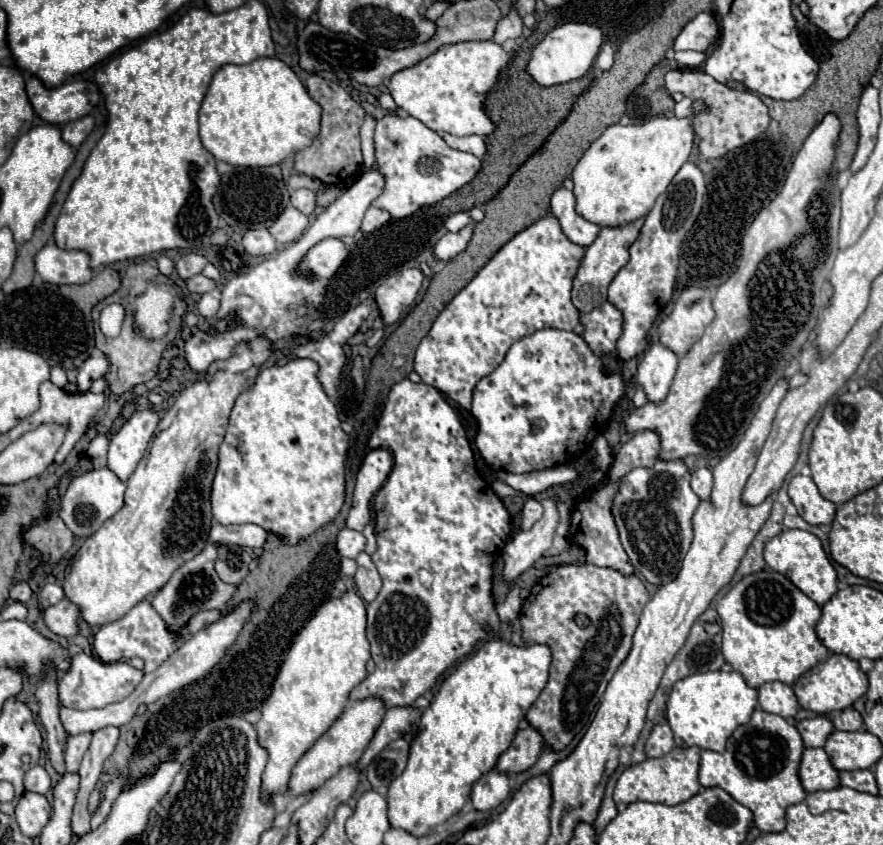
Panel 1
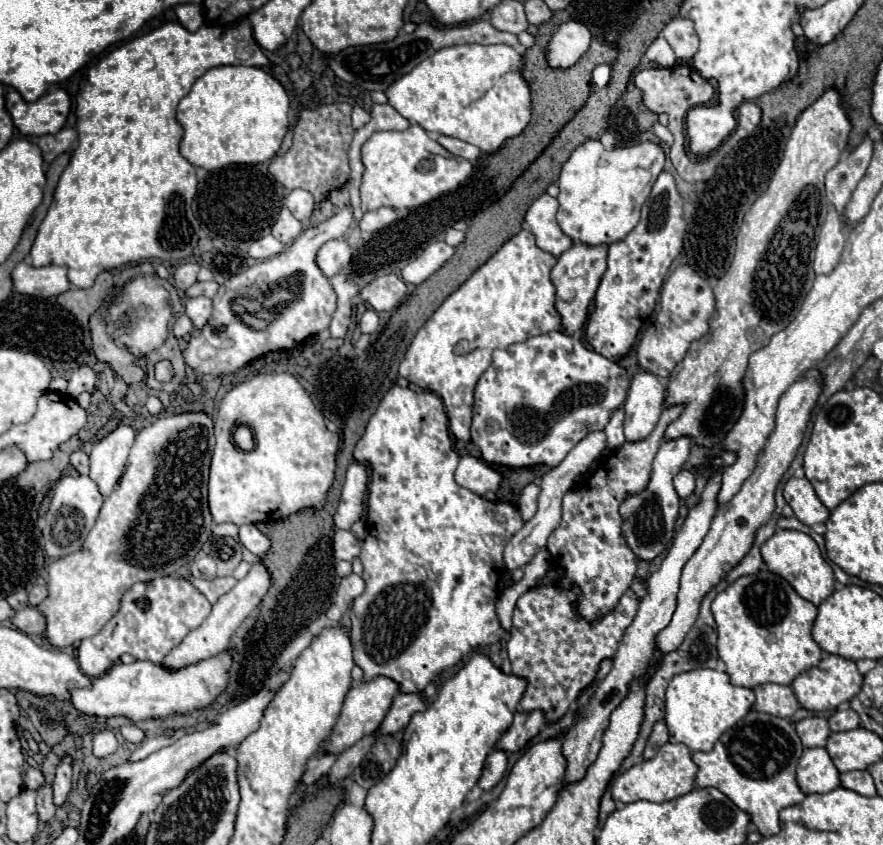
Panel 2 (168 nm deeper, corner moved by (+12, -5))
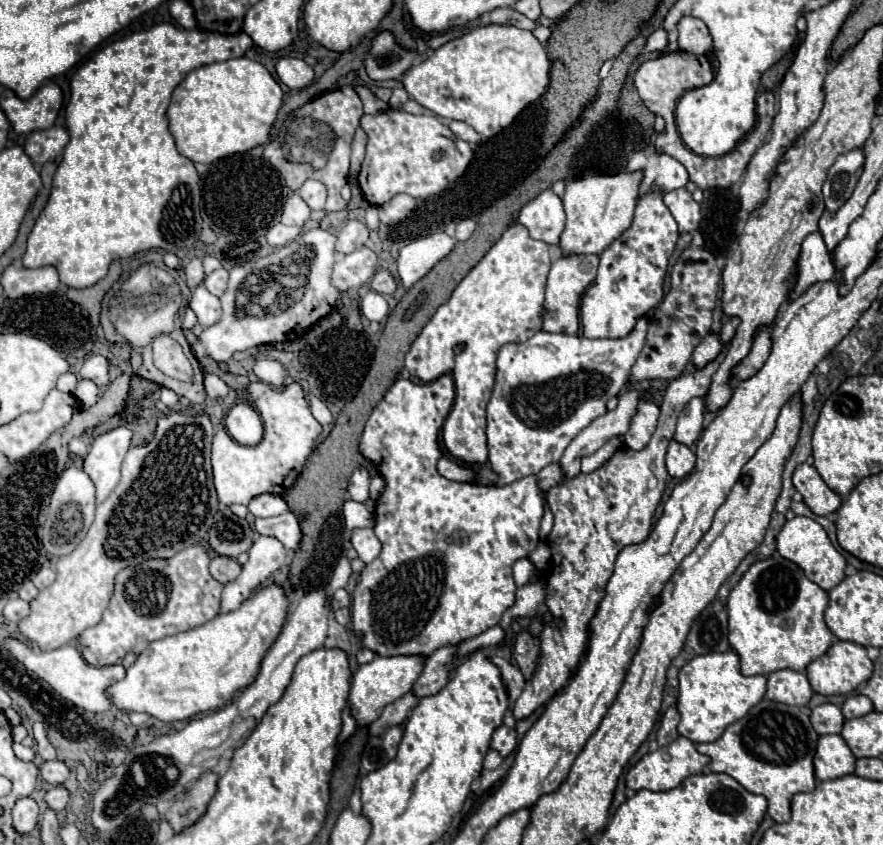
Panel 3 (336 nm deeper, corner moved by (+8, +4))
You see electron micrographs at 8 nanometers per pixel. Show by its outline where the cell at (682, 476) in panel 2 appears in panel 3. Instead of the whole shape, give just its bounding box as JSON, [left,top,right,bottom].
[666,440,696,478]

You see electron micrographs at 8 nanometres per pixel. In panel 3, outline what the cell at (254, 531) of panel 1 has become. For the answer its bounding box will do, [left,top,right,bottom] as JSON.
[254,512,302,550]

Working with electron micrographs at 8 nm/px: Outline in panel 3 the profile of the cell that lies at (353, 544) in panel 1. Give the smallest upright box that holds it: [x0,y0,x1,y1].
[350,528,380,562]

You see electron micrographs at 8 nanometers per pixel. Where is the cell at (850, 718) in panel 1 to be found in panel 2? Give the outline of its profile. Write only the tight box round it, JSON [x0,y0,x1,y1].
[828,707,860,731]

